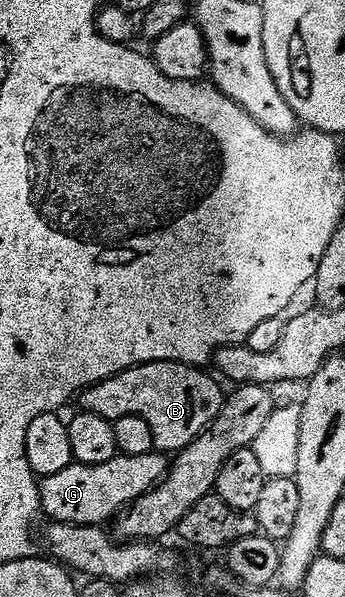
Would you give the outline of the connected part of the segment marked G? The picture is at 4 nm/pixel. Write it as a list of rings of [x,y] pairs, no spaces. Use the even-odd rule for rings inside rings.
[[[153,452],[146,456],[126,458],[118,456],[106,464],[81,466],[73,464],[62,472],[40,482],[40,508],[43,517],[65,526],[99,526],[111,523],[133,502],[155,490],[164,481],[170,462],[163,453]]]

